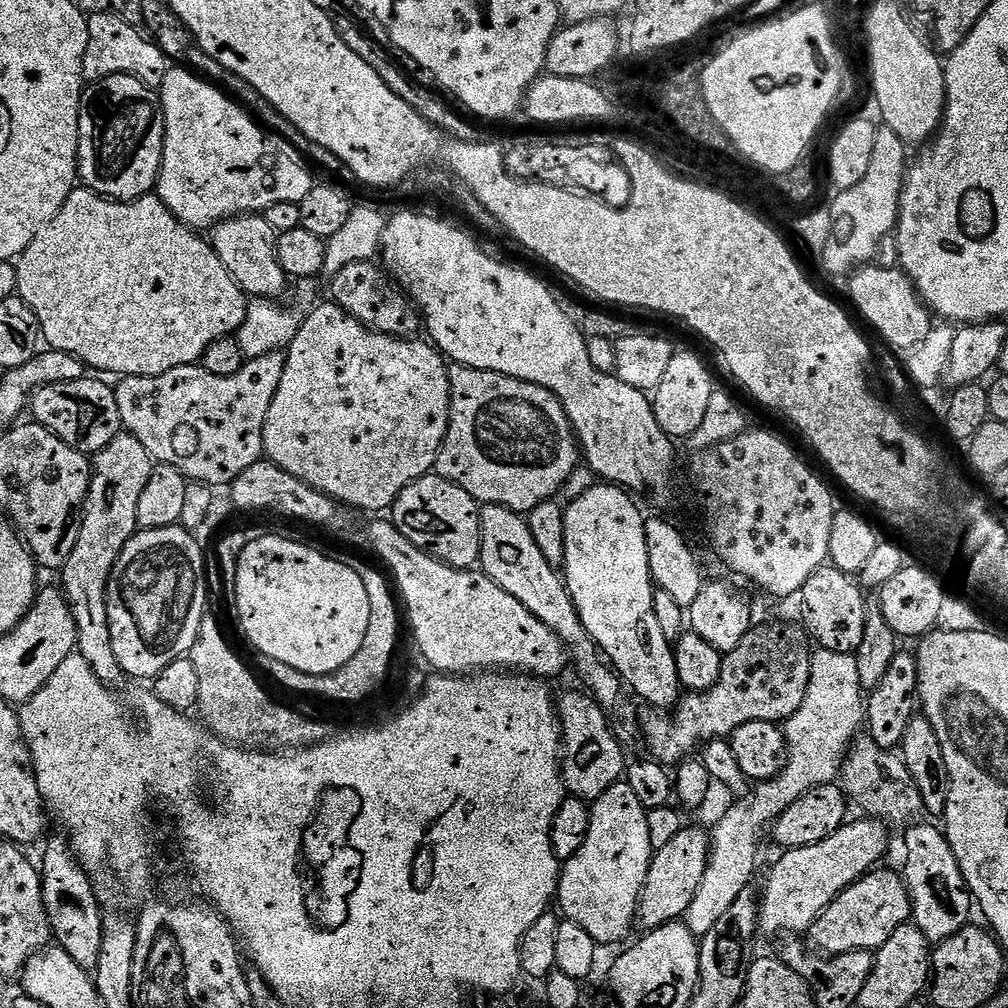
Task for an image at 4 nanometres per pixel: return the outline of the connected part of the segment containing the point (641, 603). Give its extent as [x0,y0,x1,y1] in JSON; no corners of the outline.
[562,482,682,710]

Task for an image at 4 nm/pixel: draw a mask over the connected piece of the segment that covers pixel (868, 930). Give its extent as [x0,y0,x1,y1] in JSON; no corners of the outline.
[810,870,912,958]

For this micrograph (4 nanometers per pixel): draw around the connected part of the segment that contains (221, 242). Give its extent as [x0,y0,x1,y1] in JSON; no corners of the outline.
[210,214,290,301]

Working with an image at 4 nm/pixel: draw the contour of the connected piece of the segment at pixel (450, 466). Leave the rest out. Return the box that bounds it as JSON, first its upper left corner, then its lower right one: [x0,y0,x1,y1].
[435,366,582,514]

